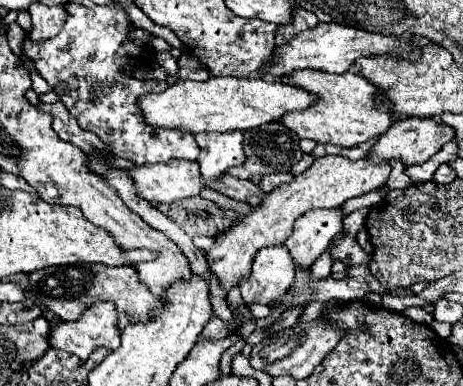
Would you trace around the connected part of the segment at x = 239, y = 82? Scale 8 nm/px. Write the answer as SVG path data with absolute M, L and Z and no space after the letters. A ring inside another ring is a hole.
M209 77L207 81L177 81L163 93L143 95L139 105L143 109L145 121L155 127L181 129L185 133L199 131L235 131L253 129L263 123L281 119L285 113L303 111L317 101L315 93L289 85L285 81L263 81L255 79L235 79L235 77Z

